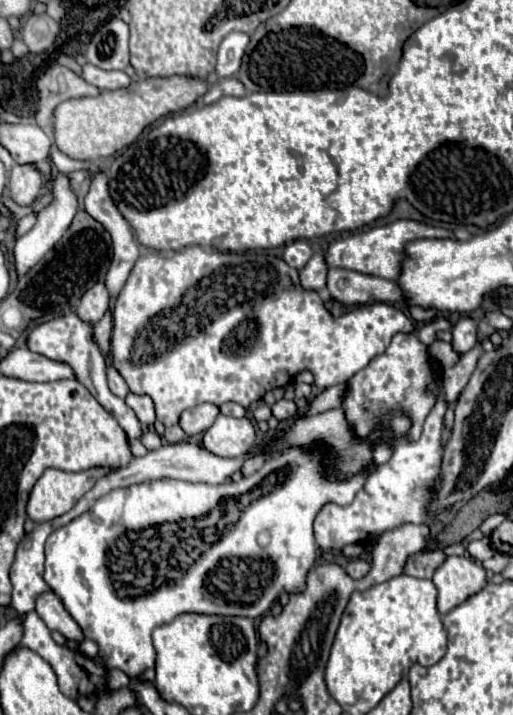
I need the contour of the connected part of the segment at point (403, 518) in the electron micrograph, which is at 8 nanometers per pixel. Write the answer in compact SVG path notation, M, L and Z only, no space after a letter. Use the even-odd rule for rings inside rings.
M444 392L440 394L440 400L428 414L424 422L424 430L418 442L406 442L404 434L410 428L410 420L402 412L394 412L390 416L390 430L396 432L398 440L394 442L394 454L388 460L388 464L378 466L366 480L366 486L356 494L354 502L346 508L338 508L336 504L326 504L314 522L314 534L316 544L322 550L342 550L348 544L362 544L372 538L378 538L380 532L392 530L404 522L412 524L426 524L426 504L432 498L432 488L436 484L436 476L440 470L442 460L442 418L446 412Z

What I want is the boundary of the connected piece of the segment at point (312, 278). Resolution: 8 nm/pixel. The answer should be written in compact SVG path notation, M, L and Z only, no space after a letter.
M314 254L312 260L300 270L300 286L304 290L320 292L326 286L326 272L328 272L328 266L324 264L324 256Z

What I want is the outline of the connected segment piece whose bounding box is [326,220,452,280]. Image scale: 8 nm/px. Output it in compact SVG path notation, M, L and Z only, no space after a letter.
M396 220L392 224L372 226L368 230L362 230L362 232L356 232L356 234L350 234L346 238L332 242L326 252L326 264L330 268L348 268L348 270L356 270L362 274L394 280L400 274L400 260L402 260L404 246L412 240L418 240L418 238L452 238L452 234L444 228L430 226L424 222Z

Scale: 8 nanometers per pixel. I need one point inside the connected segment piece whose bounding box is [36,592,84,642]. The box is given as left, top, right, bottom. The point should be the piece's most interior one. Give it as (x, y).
(50, 607)

